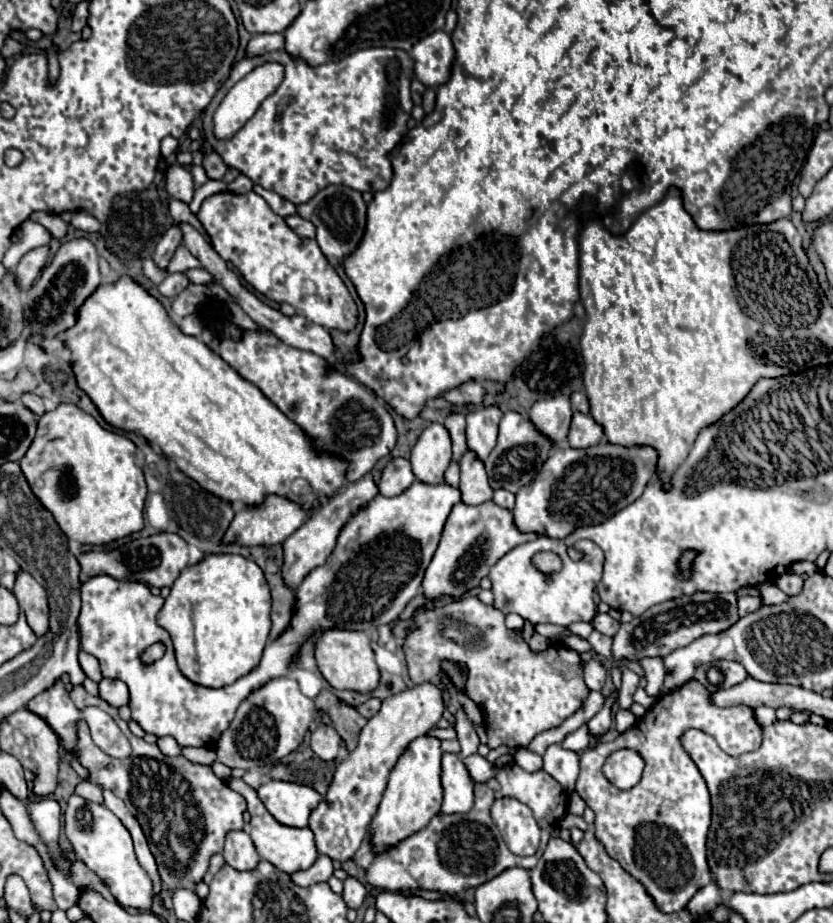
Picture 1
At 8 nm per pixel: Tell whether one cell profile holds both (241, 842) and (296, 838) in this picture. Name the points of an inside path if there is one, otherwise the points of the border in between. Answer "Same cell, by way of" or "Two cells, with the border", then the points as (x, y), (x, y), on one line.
Two cells, with the border (249, 832), (251, 839), (255, 844), (255, 849), (257, 849), (257, 853), (259, 853), (259, 855), (262, 857), (262, 860)

